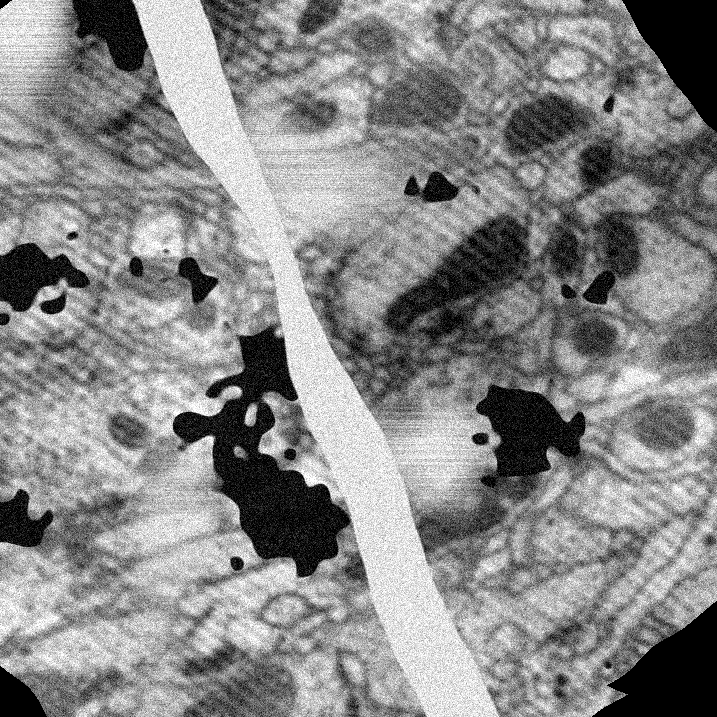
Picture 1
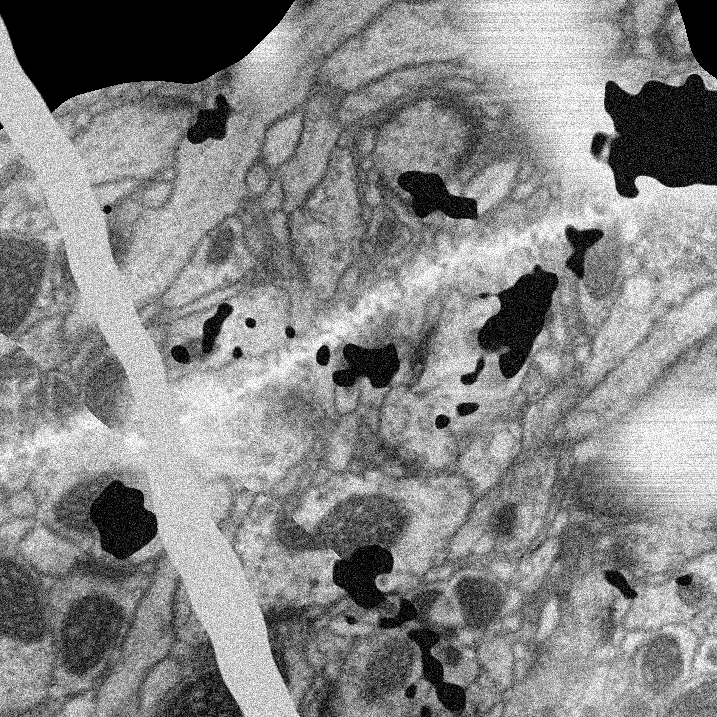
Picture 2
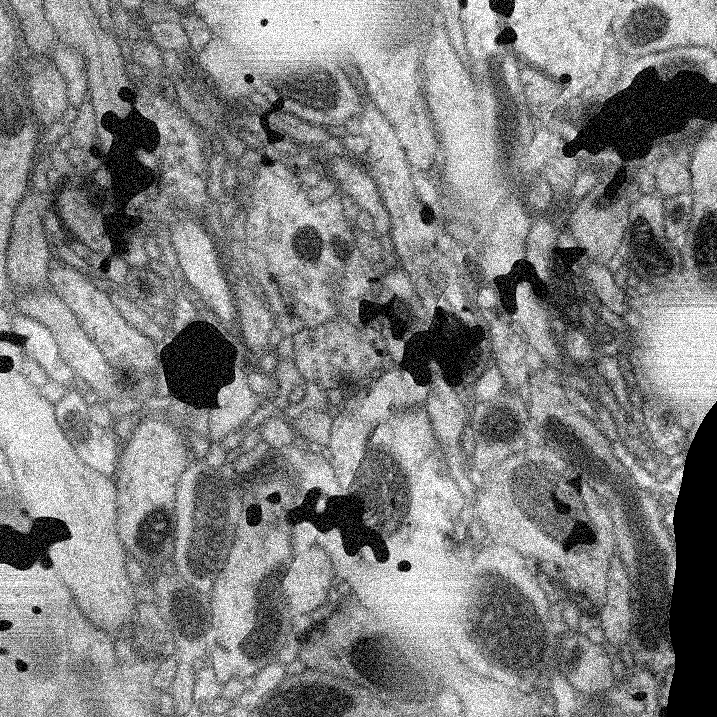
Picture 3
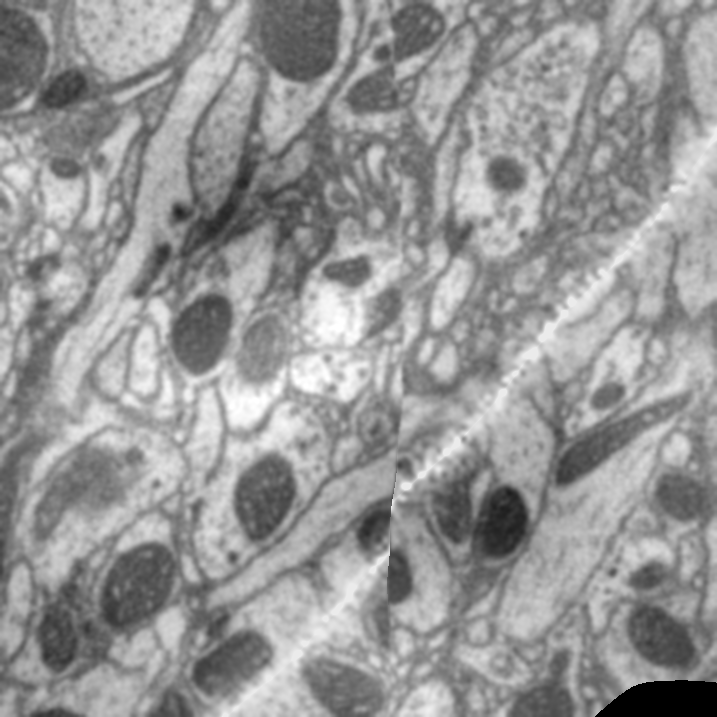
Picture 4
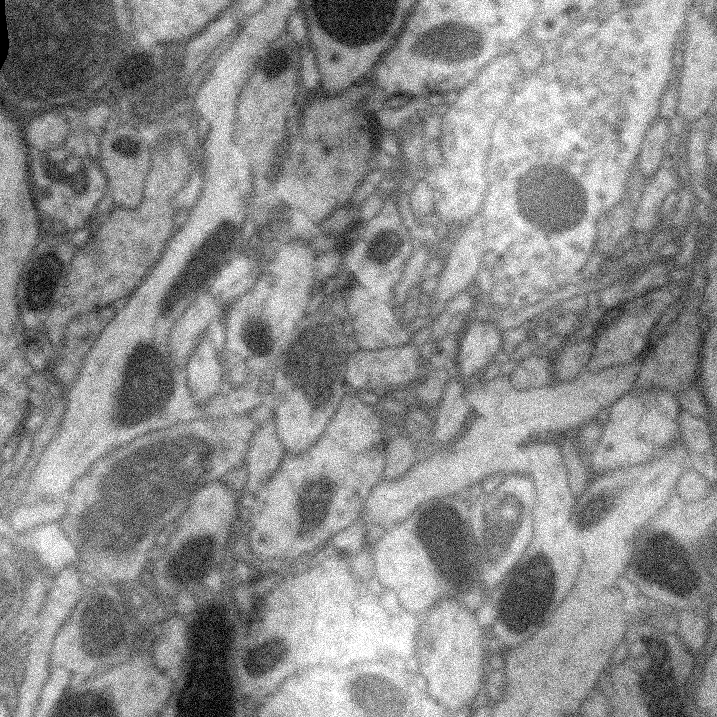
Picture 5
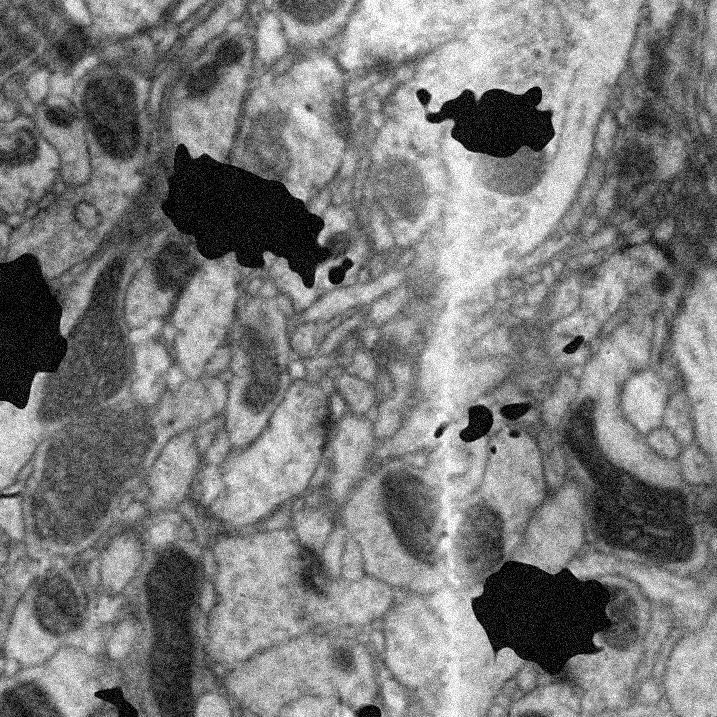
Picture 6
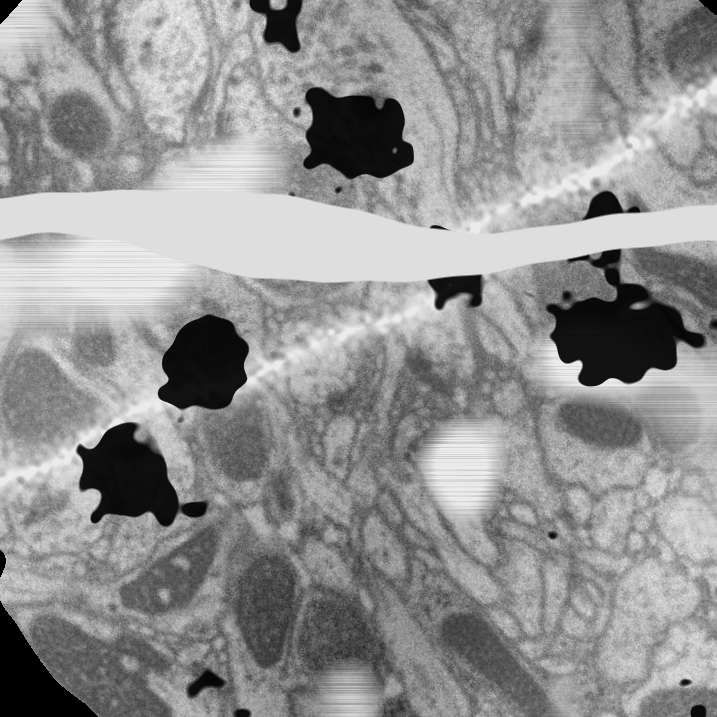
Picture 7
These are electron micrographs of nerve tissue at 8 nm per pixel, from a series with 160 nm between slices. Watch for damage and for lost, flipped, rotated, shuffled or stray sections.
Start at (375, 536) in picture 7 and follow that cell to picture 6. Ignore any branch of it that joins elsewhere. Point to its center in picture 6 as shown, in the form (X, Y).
(175, 472)

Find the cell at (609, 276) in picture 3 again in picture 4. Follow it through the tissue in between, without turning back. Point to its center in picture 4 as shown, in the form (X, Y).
(107, 162)

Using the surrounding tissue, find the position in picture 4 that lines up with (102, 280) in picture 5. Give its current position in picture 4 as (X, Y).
(44, 303)

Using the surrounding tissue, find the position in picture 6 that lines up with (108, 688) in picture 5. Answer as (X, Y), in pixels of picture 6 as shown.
(64, 659)

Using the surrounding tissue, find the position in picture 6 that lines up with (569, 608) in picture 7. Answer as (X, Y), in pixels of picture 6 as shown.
(275, 620)

